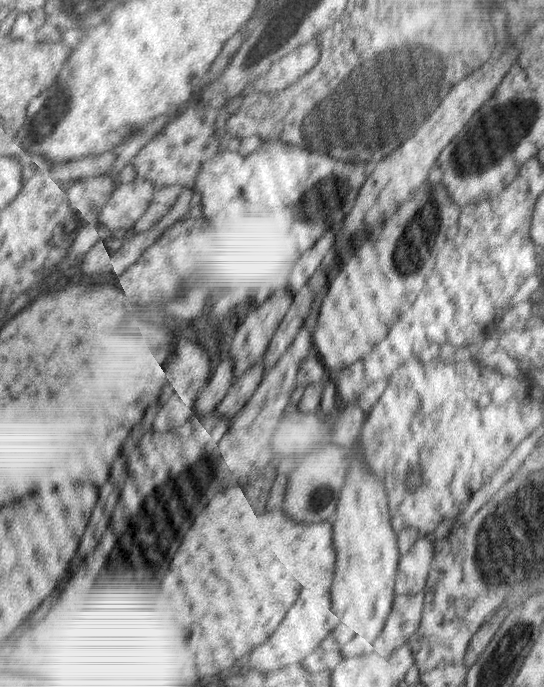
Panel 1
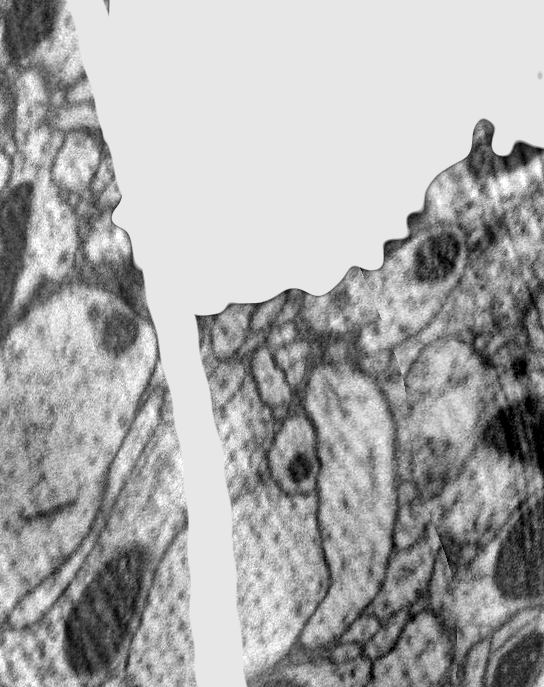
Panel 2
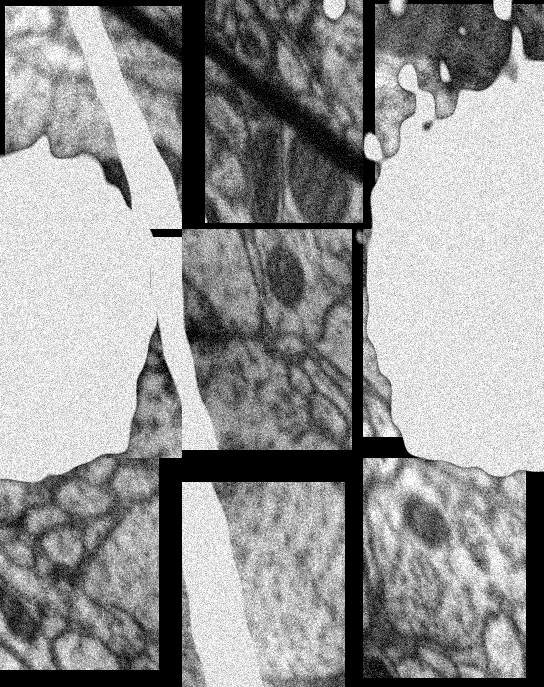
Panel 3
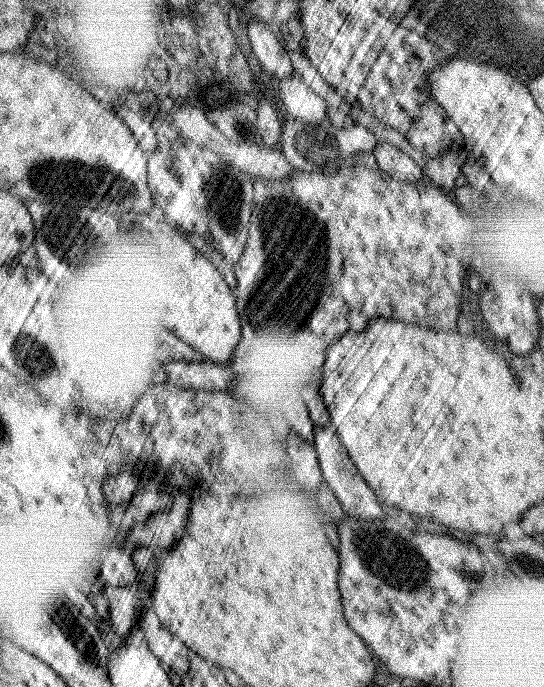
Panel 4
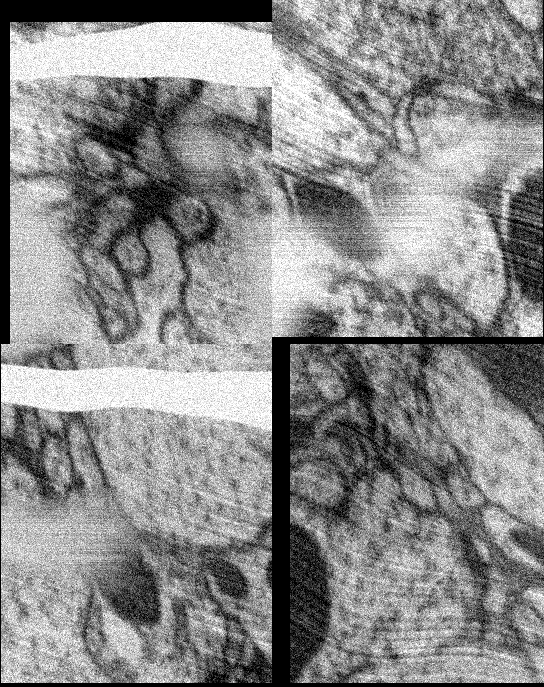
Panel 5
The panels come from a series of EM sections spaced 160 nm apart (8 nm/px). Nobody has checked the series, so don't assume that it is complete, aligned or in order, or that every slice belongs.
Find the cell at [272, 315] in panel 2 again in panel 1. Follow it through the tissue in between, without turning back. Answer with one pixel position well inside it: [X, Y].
[240, 390]

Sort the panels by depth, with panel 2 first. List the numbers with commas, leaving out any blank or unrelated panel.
2, 1, 5, 4, 3

